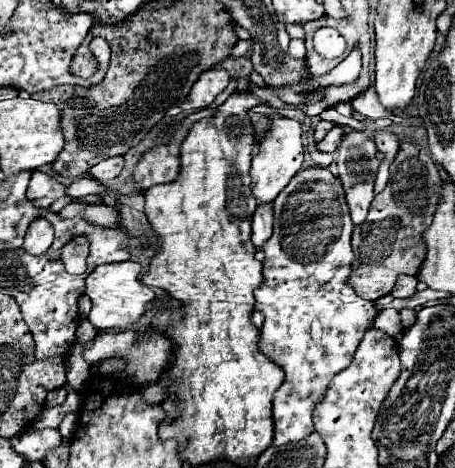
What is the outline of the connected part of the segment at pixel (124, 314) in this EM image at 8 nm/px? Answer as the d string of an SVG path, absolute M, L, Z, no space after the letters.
M120 261L120 263L104 263L98 265L86 277L86 295L92 299L92 311L88 321L98 331L126 331L138 323L144 315L146 305L156 297L150 287L140 281L142 267L134 261Z

